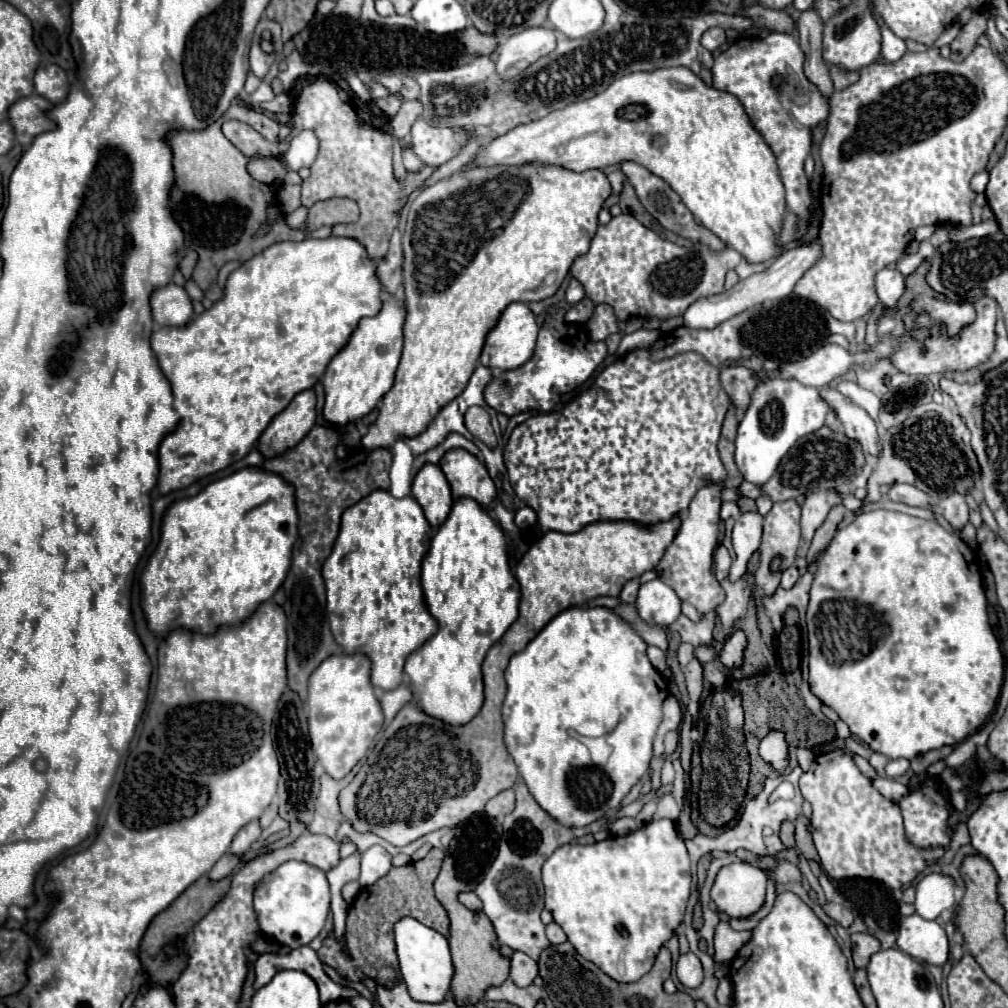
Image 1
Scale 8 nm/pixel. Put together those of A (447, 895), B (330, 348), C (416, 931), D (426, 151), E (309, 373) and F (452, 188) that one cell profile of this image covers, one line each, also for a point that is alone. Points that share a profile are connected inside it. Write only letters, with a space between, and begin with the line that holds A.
A
B E
C
D
F

